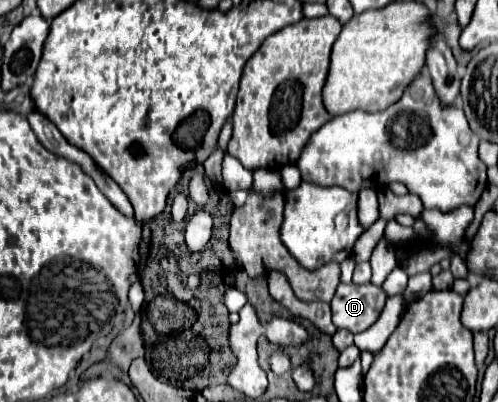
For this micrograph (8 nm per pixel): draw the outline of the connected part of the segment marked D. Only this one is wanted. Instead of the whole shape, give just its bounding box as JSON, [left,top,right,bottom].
[331,283,389,333]

